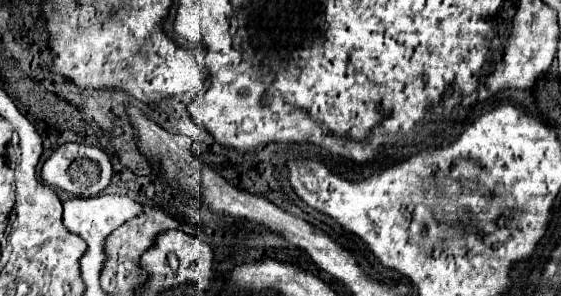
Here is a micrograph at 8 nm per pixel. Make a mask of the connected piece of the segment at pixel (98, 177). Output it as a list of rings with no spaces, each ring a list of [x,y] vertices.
[[[65,143],[61,145],[45,163],[41,169],[41,179],[53,187],[59,187],[71,195],[83,195],[93,197],[99,195],[109,183],[111,183],[111,161],[105,151],[93,145],[81,145],[81,143]]]

